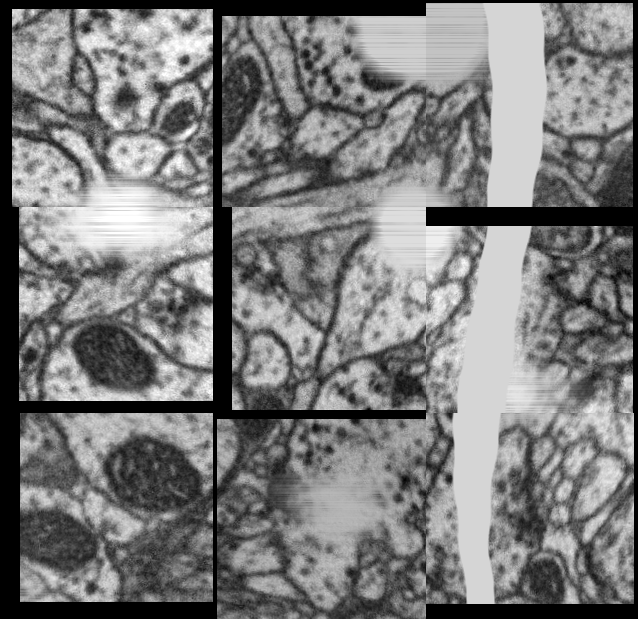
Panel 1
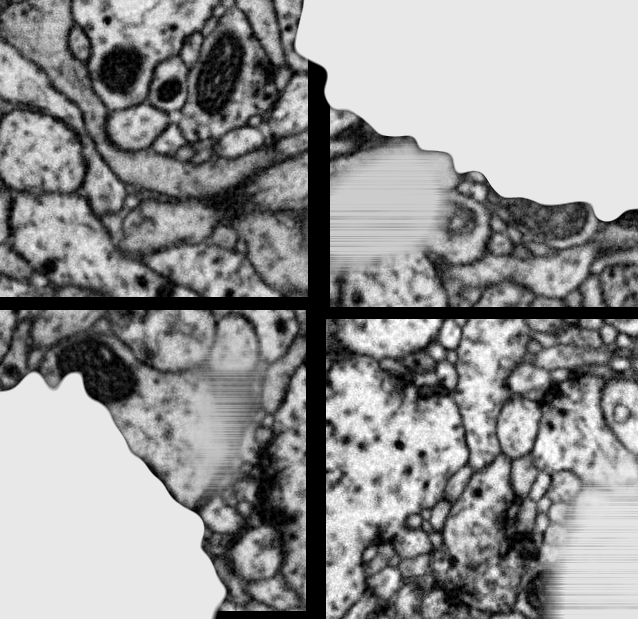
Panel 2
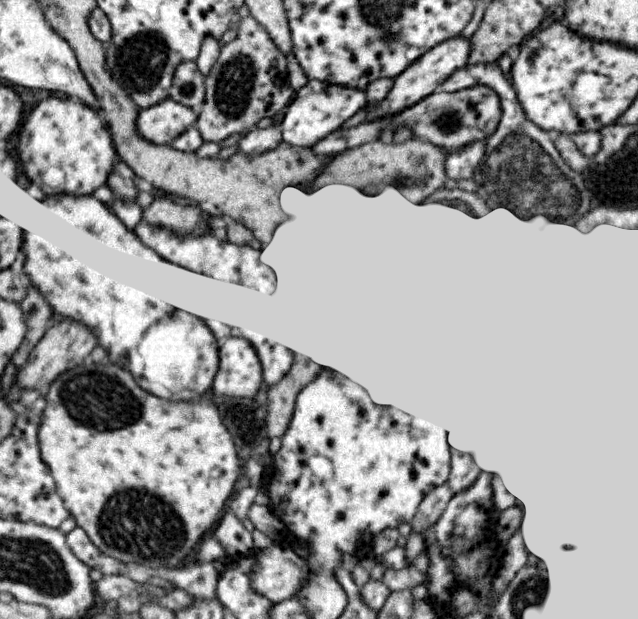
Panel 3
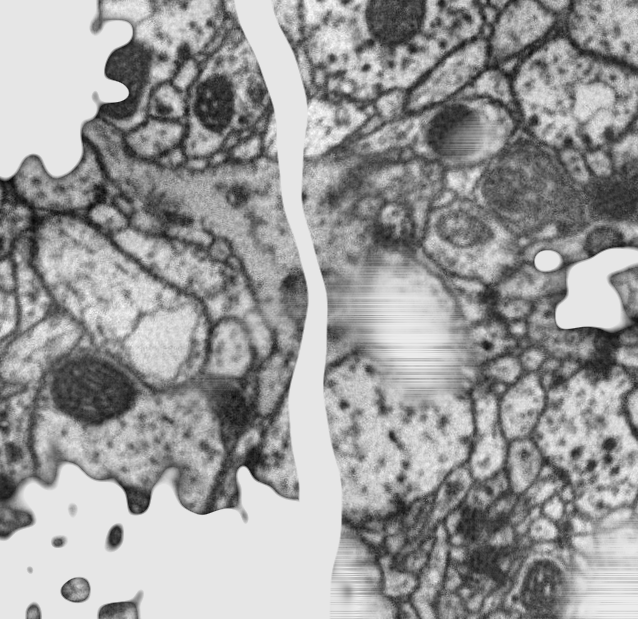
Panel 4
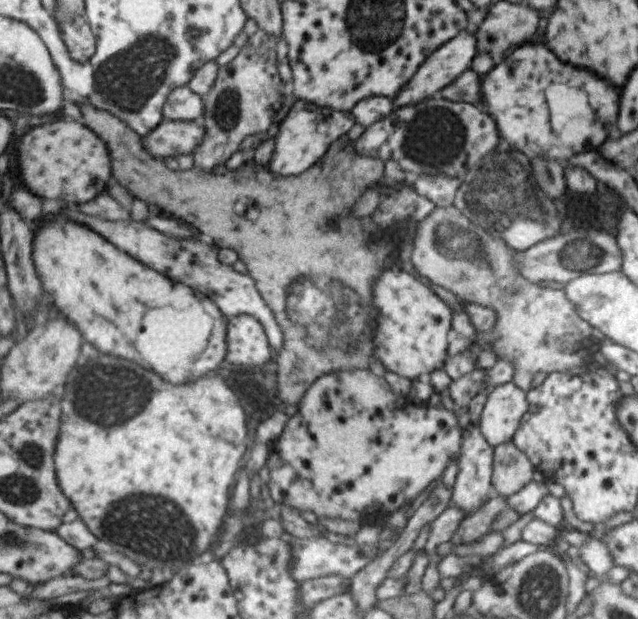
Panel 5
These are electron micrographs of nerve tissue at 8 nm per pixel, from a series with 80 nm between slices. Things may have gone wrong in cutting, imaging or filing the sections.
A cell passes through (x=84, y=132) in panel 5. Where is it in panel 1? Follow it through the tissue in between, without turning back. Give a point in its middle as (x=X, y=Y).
(x=32, y=176)

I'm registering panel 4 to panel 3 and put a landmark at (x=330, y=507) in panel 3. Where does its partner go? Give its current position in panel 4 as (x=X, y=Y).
(x=361, y=483)

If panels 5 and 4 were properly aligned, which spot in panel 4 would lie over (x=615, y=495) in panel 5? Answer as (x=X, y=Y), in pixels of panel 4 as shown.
(x=617, y=497)

